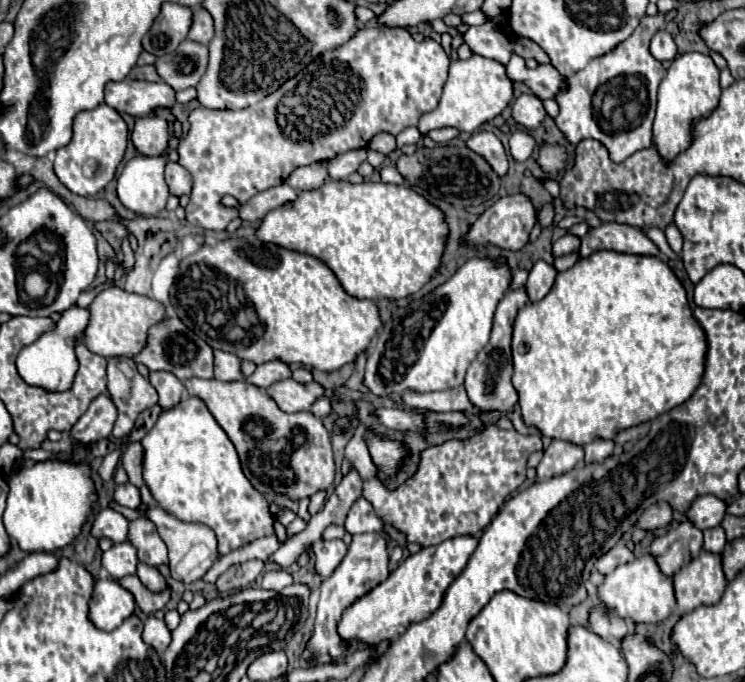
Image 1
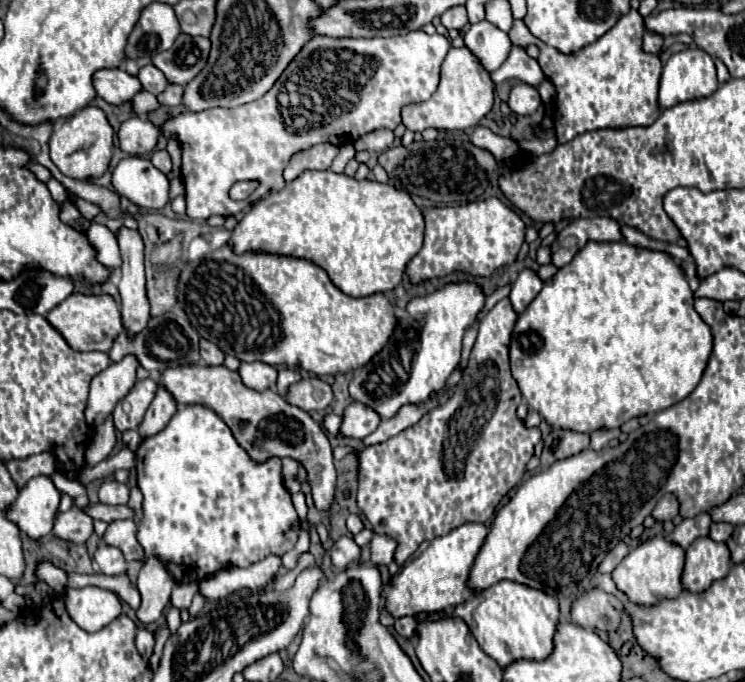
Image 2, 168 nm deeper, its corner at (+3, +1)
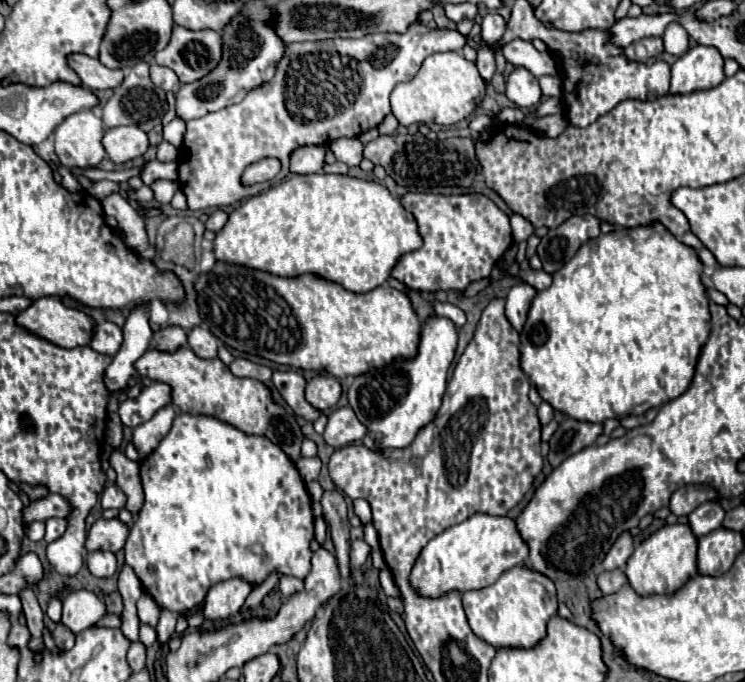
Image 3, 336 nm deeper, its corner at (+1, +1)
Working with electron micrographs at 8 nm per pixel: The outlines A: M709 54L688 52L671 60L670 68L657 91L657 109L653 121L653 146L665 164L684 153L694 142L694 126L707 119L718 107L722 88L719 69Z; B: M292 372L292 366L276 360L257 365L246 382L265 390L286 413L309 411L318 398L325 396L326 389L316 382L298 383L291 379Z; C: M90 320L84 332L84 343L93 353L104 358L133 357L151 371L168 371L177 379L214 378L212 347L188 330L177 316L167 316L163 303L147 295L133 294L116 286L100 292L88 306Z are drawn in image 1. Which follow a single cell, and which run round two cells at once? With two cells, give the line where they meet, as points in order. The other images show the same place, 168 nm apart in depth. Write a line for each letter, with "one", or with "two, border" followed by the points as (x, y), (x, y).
A: one
B: two, border (290, 378), (283, 378), (273, 382), (265, 390)
C: two, border (167, 318), (154, 324), (148, 330), (147, 342), (132, 356)

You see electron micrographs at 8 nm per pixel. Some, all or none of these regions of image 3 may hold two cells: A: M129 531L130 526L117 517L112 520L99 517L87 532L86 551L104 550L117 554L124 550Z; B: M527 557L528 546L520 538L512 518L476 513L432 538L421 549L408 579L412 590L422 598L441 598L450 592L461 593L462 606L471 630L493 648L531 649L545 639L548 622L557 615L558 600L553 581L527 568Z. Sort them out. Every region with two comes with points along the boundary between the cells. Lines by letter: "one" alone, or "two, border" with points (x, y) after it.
A: one
B: two, border (525, 565), (515, 565), (507, 569), (489, 585), (480, 589), (470, 589), (462, 595)

